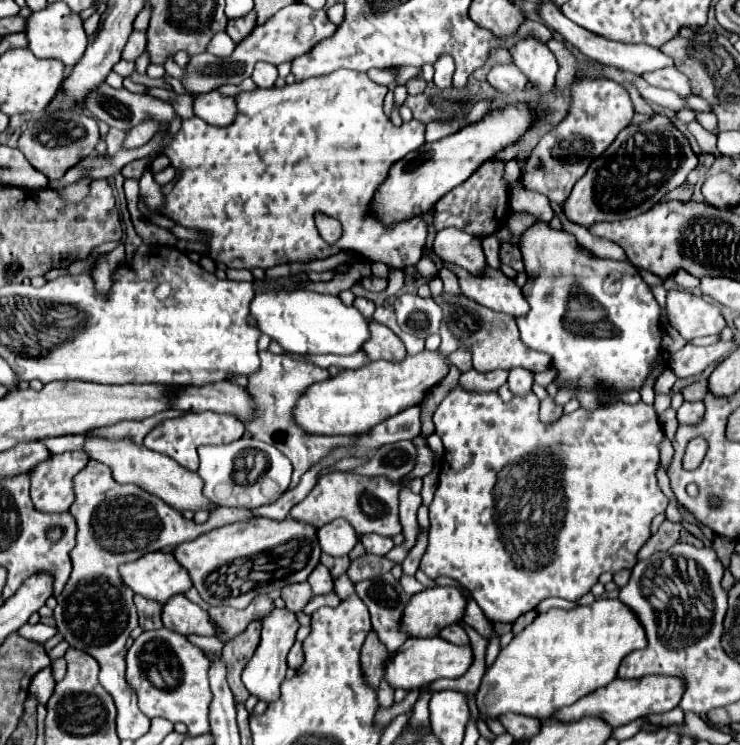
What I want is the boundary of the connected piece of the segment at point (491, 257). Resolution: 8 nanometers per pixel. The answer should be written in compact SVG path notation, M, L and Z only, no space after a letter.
M489 235L483 239L483 249L485 249L485 255L487 255L487 263L491 267L501 267L501 259L499 259L499 241L495 235Z

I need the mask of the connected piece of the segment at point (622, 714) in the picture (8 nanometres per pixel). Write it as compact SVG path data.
M647 675L641 679L615 679L611 685L597 689L595 693L589 693L587 697L579 699L575 705L561 709L555 717L563 721L573 721L583 715L595 715L605 719L613 727L621 727L629 721L635 721L639 717L647 717L651 713L665 713L679 705L683 697L683 681L677 677L663 677L663 675Z

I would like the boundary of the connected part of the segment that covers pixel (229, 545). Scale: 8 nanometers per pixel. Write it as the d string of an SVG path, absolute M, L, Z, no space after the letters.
M253 517L213 529L195 541L181 543L173 553L189 571L203 601L245 609L257 595L277 595L285 585L303 583L317 567L321 549L315 525L291 517L283 521Z

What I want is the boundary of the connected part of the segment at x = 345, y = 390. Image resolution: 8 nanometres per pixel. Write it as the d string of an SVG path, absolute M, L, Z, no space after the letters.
M423 349L421 353L407 355L401 361L375 361L361 369L345 369L339 375L315 383L307 389L295 407L295 421L307 433L365 433L367 429L373 429L373 425L379 425L379 421L385 421L387 417L393 417L407 407L419 405L425 395L449 373L449 367L449 357L439 349Z

